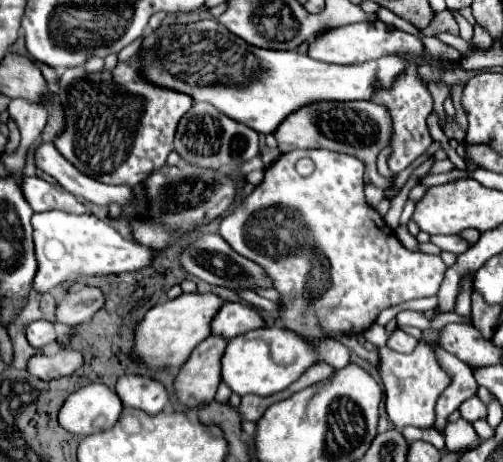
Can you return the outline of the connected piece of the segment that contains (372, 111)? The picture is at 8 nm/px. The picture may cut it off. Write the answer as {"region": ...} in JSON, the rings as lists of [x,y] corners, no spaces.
{"region":[[[349,101],[349,103],[315,103],[291,113],[275,131],[279,149],[283,153],[295,149],[329,149],[347,153],[365,163],[365,181],[377,187],[387,187],[385,177],[377,173],[375,159],[391,143],[391,115],[385,107],[373,101]]]}

